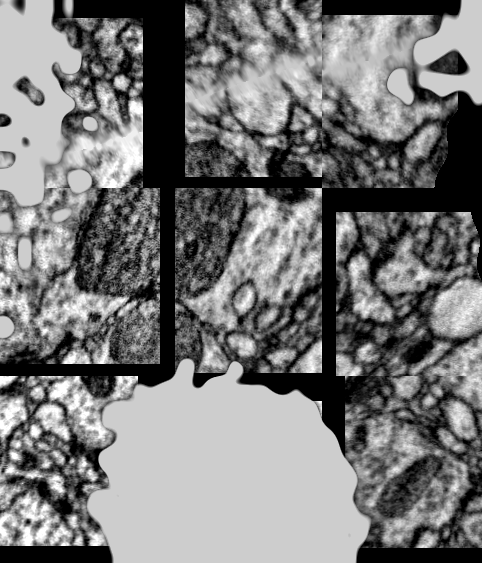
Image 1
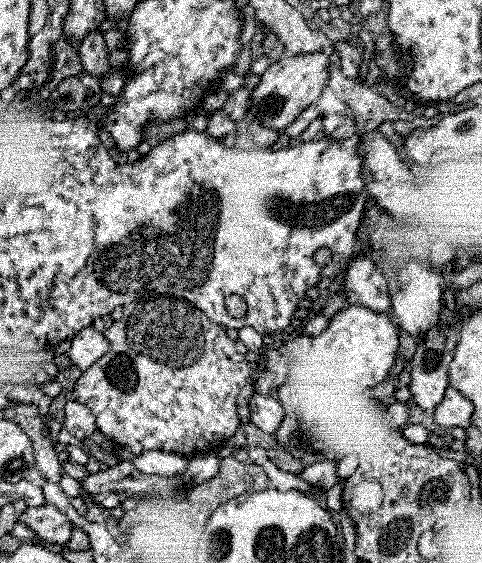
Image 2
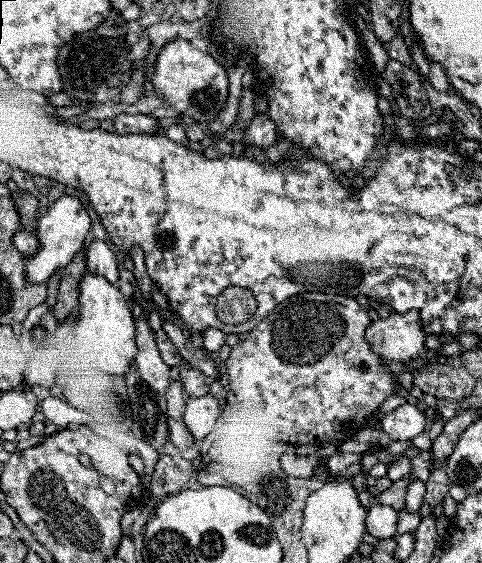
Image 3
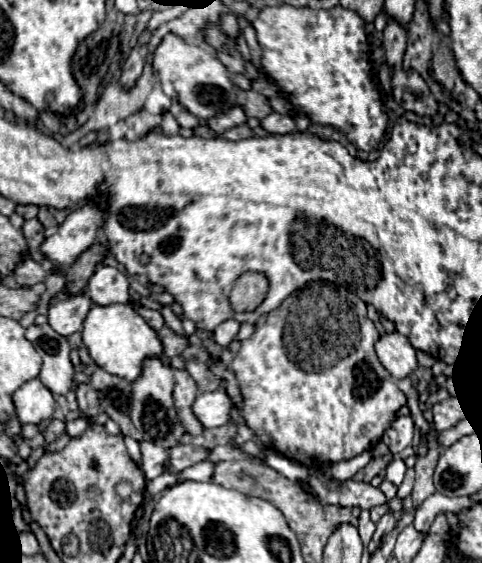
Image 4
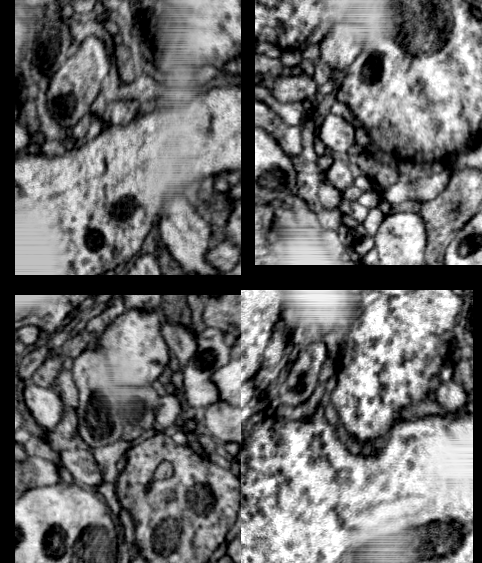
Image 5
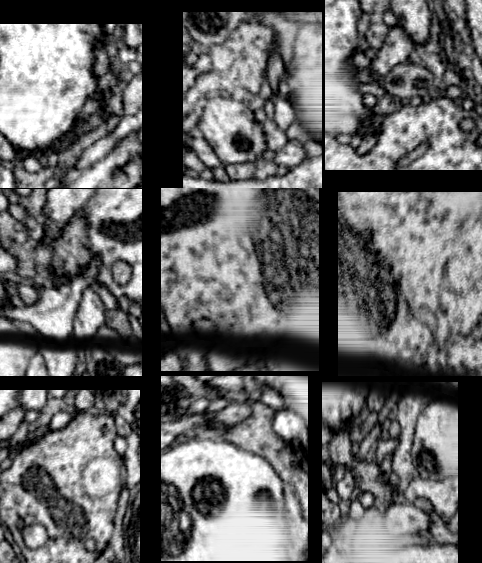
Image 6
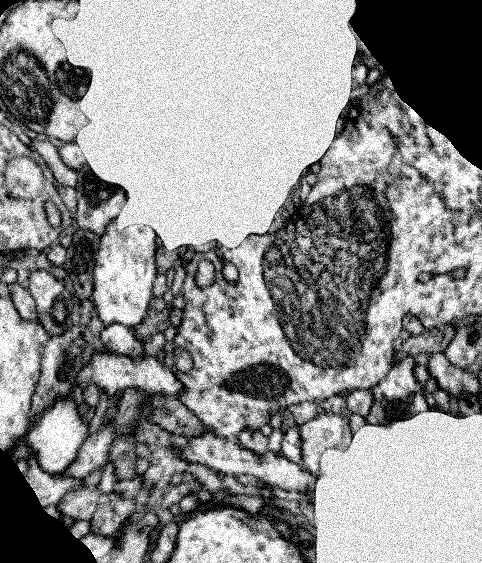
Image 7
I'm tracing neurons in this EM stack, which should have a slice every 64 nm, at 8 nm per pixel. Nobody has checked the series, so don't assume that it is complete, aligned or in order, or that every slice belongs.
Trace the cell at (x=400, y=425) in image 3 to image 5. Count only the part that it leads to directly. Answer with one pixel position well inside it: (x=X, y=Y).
(x=336, y=134)

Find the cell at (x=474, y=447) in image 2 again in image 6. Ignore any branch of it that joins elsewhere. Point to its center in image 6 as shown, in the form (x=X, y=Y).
(x=5, y=427)

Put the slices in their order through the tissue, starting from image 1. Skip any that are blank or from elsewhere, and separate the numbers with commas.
1, 7, 6, 2, 4, 5, 3

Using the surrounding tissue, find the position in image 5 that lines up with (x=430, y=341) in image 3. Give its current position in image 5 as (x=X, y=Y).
(x=312, y=49)

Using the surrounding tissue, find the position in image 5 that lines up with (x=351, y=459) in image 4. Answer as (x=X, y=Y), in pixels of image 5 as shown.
(x=391, y=157)

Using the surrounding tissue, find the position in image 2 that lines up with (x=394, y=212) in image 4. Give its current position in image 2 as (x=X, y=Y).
(x=88, y=212)

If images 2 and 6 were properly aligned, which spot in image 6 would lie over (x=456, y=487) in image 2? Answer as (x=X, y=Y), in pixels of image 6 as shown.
(x=12, y=477)

